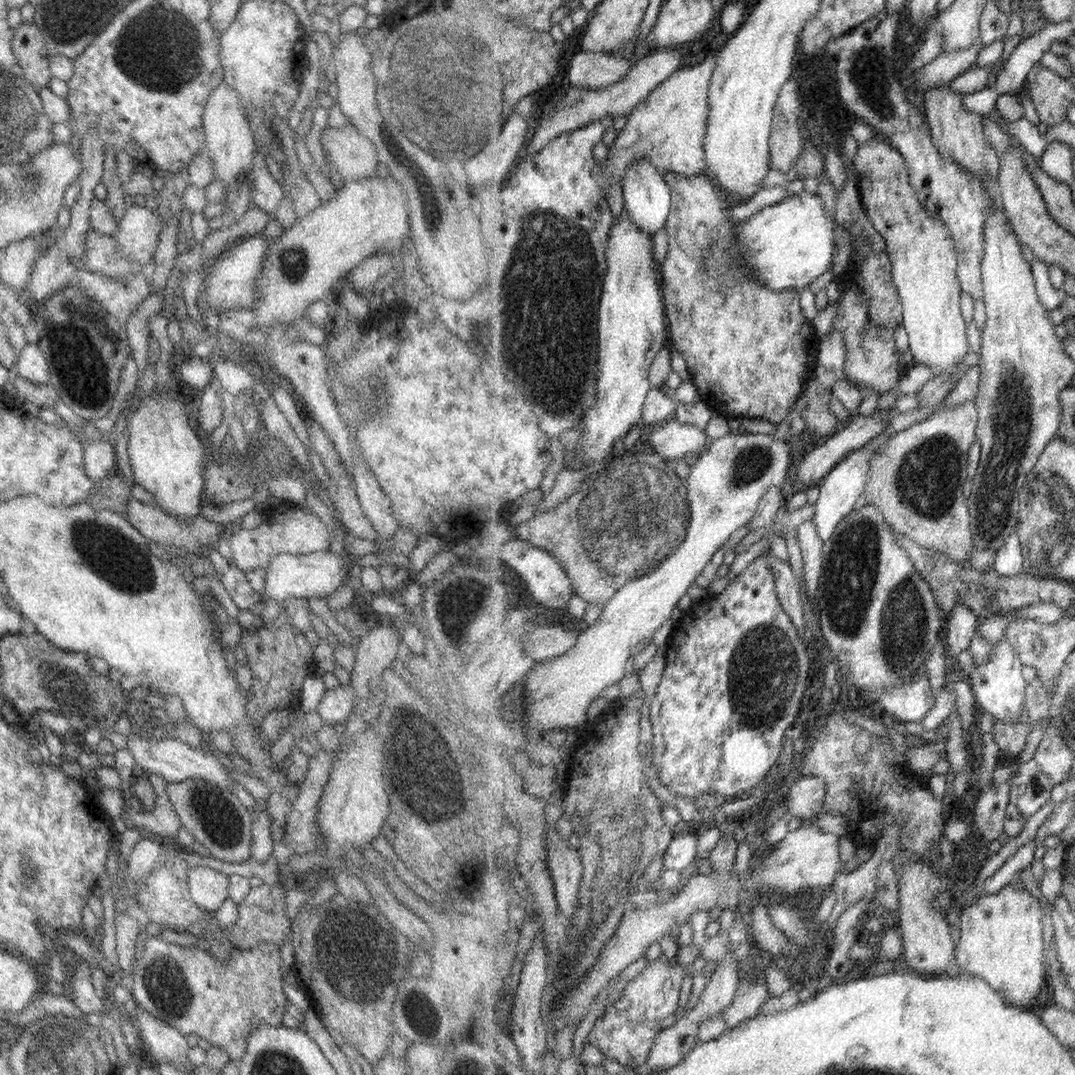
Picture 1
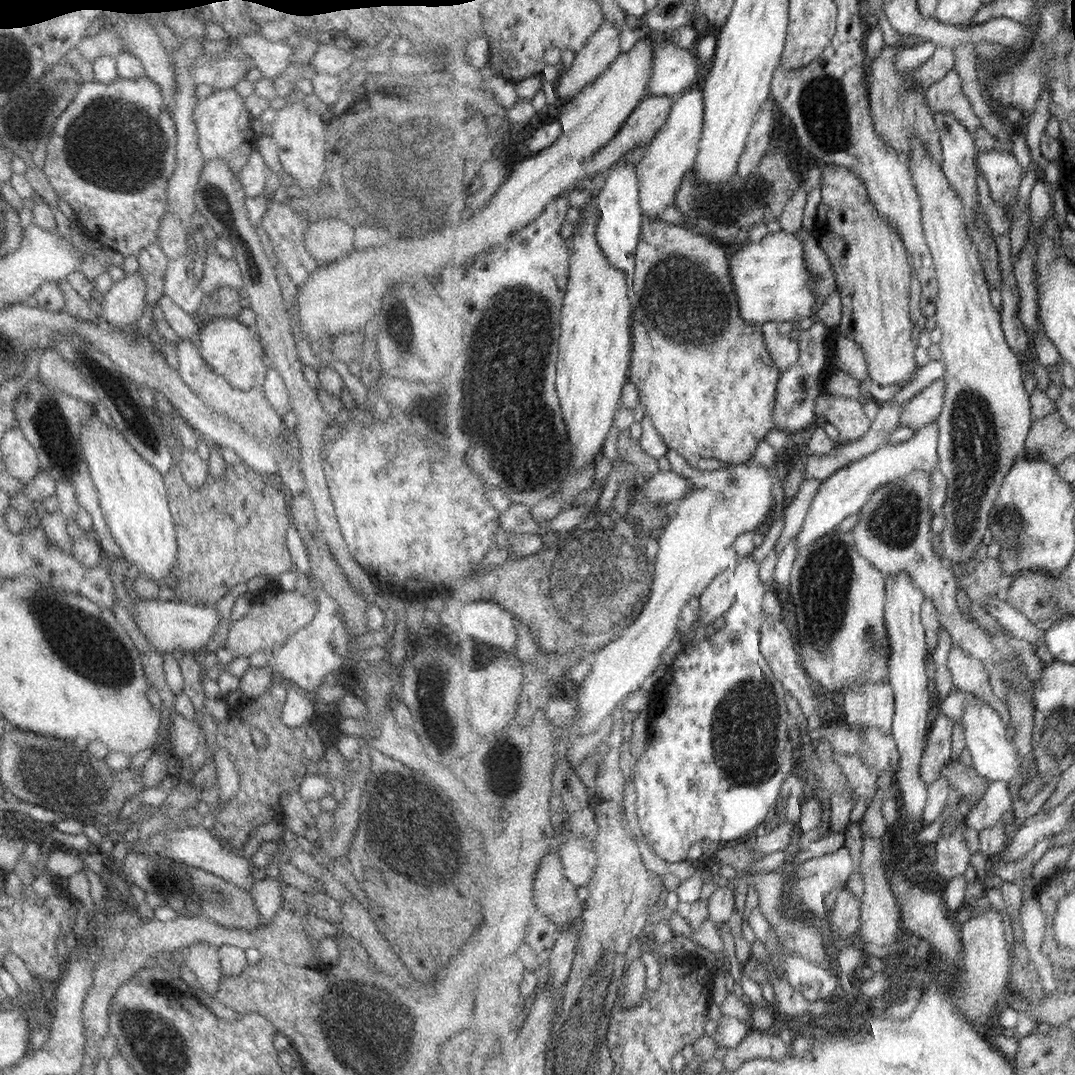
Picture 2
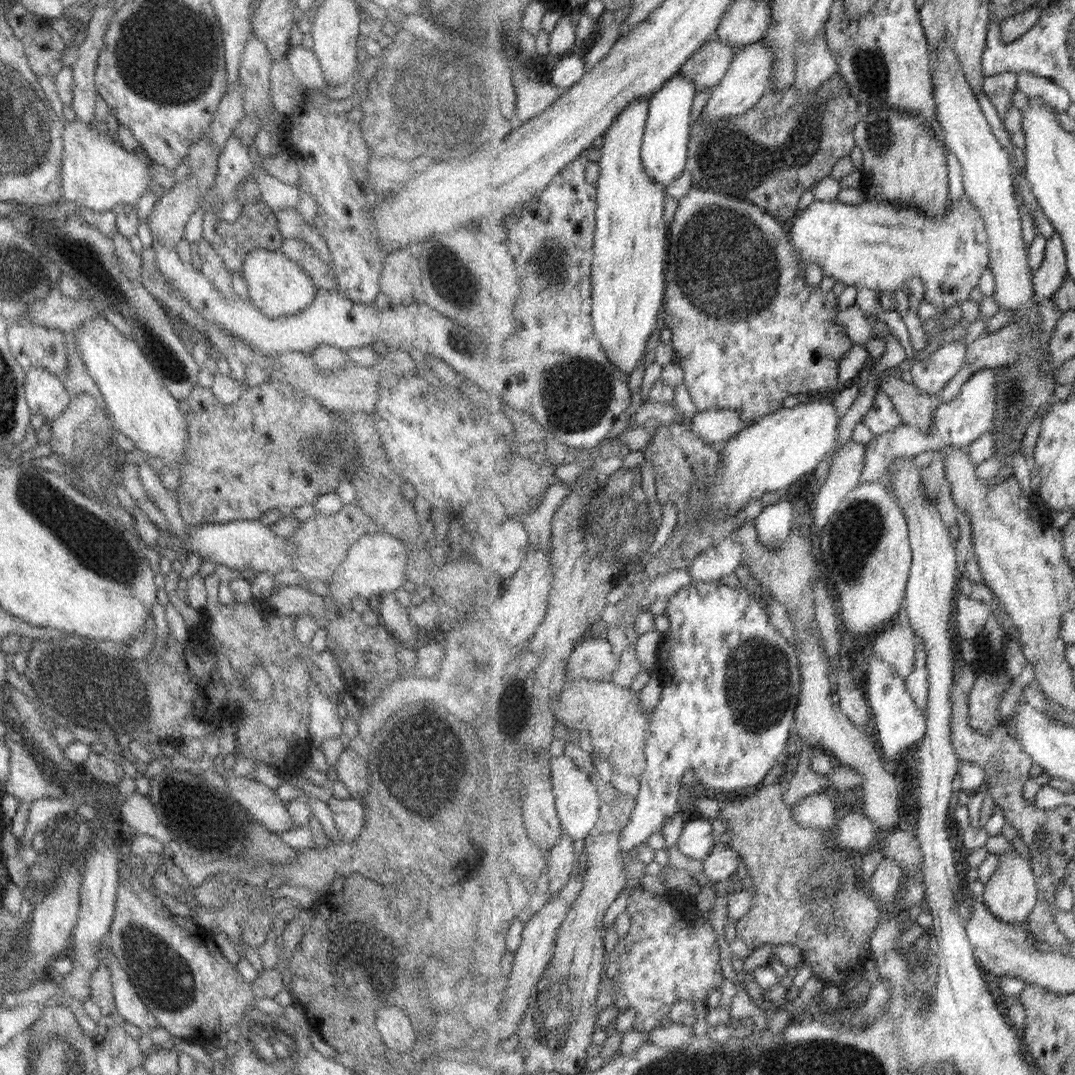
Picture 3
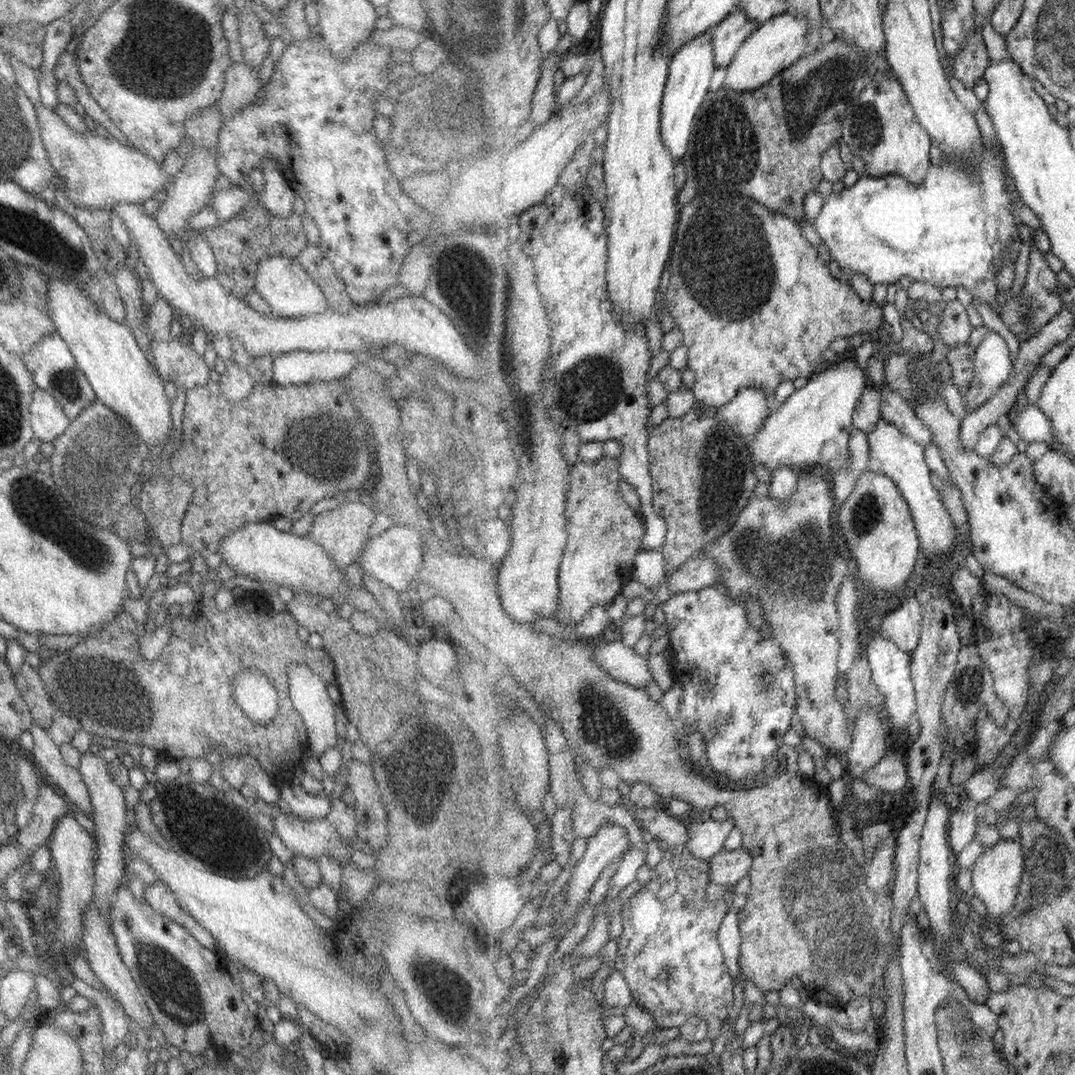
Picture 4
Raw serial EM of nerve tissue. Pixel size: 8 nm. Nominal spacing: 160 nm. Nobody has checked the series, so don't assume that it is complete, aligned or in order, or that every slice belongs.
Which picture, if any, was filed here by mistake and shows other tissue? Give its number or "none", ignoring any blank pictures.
none

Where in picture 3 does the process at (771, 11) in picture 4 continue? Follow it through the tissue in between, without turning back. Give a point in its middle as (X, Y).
(746, 24)

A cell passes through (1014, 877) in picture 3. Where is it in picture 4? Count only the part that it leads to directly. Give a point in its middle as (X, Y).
(997, 877)

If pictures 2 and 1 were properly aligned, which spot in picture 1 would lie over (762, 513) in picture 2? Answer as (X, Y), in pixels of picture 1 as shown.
(799, 478)

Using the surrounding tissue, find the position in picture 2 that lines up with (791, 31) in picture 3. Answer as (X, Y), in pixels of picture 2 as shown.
(742, 75)

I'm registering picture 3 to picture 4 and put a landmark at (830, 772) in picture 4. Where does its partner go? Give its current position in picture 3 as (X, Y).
(824, 773)

